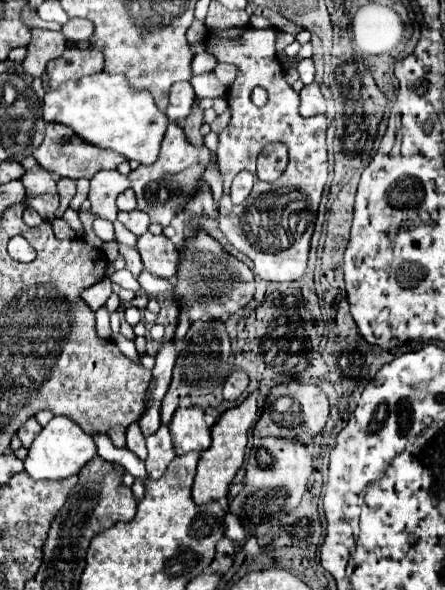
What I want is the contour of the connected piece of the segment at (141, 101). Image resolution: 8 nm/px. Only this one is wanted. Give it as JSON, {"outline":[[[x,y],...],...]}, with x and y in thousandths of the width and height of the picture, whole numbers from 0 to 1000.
{"outline":[[[240,122],[191,129],[173,139],[142,139],[124,153],[101,153],[97,200],[101,207],[146,210],[204,247],[254,254],[281,271],[308,271],[312,278],[344,278],[353,271],[380,210],[330,153],[303,156],[290,149],[281,129],[249,129]]]}

